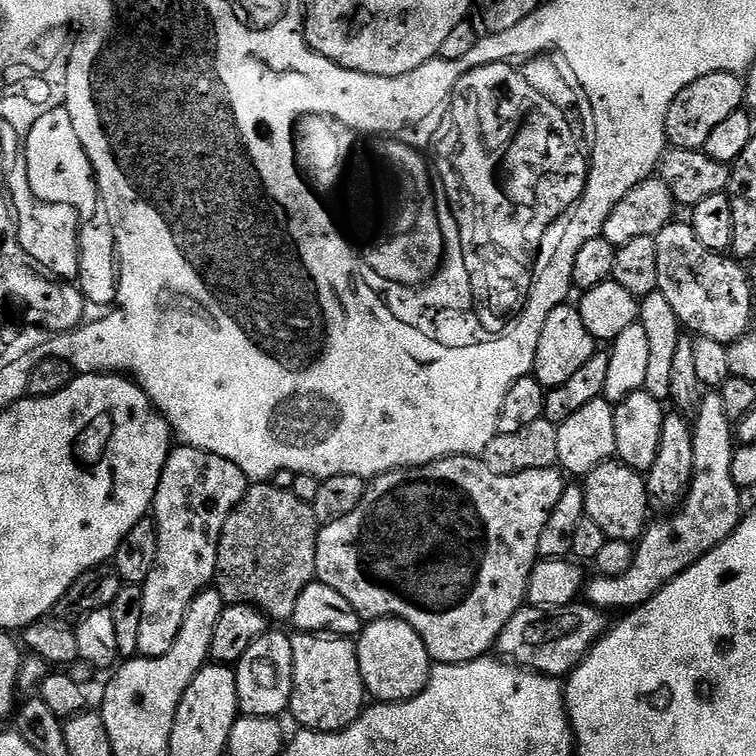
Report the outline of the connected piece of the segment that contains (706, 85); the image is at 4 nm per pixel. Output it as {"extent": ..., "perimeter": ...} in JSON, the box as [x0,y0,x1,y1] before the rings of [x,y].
{"extent":[666,72,745,150],"perimeter":[[[711,72],[698,82],[690,82],[674,102],[670,102],[670,114],[666,114],[666,138],[674,148],[695,148],[703,150],[706,138],[730,114],[741,111],[745,107],[745,81],[734,72]]]}

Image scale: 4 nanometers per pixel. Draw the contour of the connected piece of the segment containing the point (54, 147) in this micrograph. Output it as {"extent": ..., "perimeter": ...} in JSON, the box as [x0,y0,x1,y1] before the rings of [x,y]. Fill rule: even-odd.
{"extent":[26,108,102,210],"perimeter":[[[62,108],[60,112],[48,114],[40,122],[34,132],[30,133],[30,178],[34,184],[28,186],[28,198],[26,202],[34,202],[36,206],[46,208],[46,198],[58,200],[60,204],[80,204],[84,208],[98,210],[100,206],[102,185],[94,174],[94,166],[82,160],[82,150],[78,140],[72,140],[74,130],[70,126],[70,110]],[[90,204],[90,206],[88,206]]]}

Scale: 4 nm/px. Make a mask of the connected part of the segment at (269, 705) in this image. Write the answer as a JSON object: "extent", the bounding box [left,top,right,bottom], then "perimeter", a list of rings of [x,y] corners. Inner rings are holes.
{"extent":[236,630,292,717],"perimeter":[[[269,630],[256,637],[246,654],[236,661],[236,703],[245,716],[279,717],[289,711],[288,699],[292,693],[292,652],[288,649],[289,637]]]}

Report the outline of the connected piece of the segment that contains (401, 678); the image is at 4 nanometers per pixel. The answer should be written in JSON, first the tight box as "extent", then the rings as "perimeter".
{"extent":[355,618,430,701],"perimeter":[[[395,618],[368,620],[361,627],[355,646],[364,691],[373,701],[408,700],[418,695],[428,684],[430,671],[428,651],[420,635],[406,622]]]}

